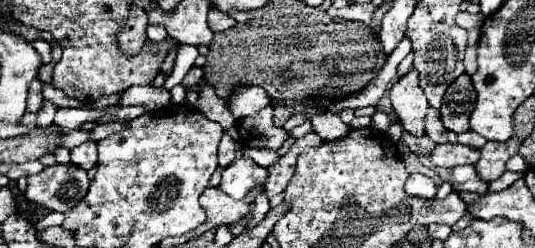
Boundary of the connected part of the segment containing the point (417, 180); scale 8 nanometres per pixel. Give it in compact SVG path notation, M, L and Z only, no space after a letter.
M410 174L406 180L406 192L410 196L420 196L420 198L434 198L438 186L430 176L424 174Z

